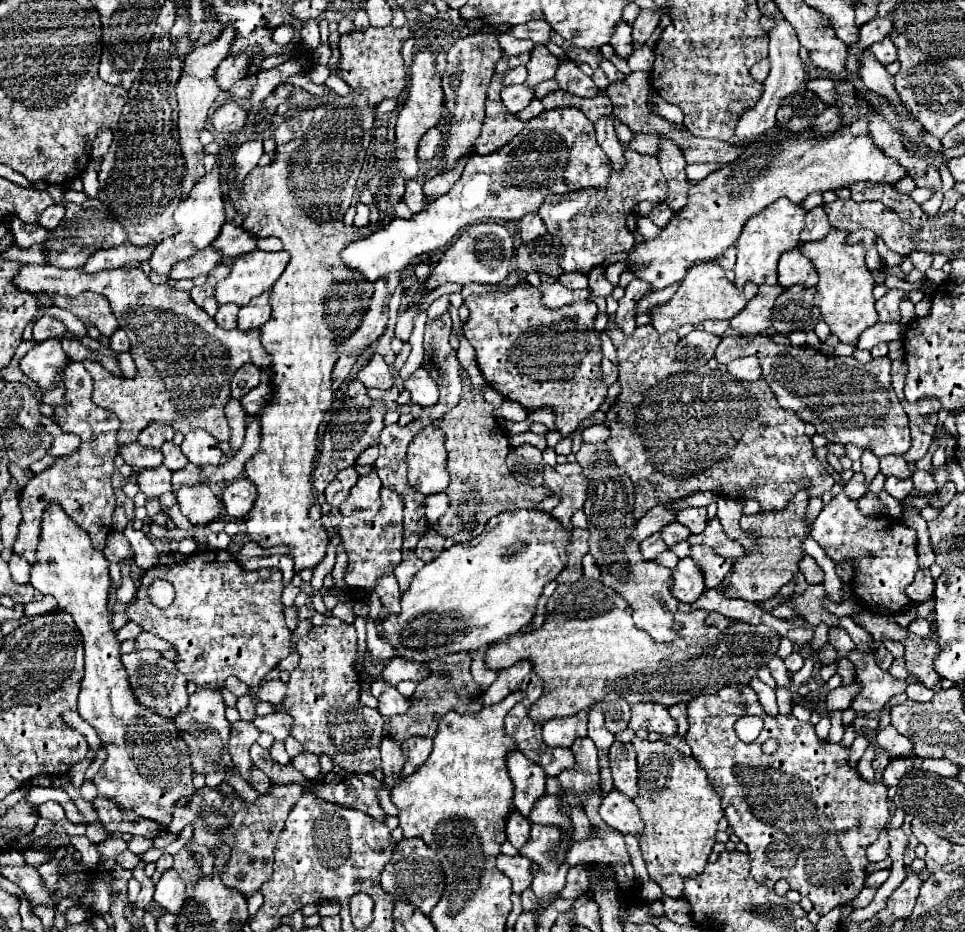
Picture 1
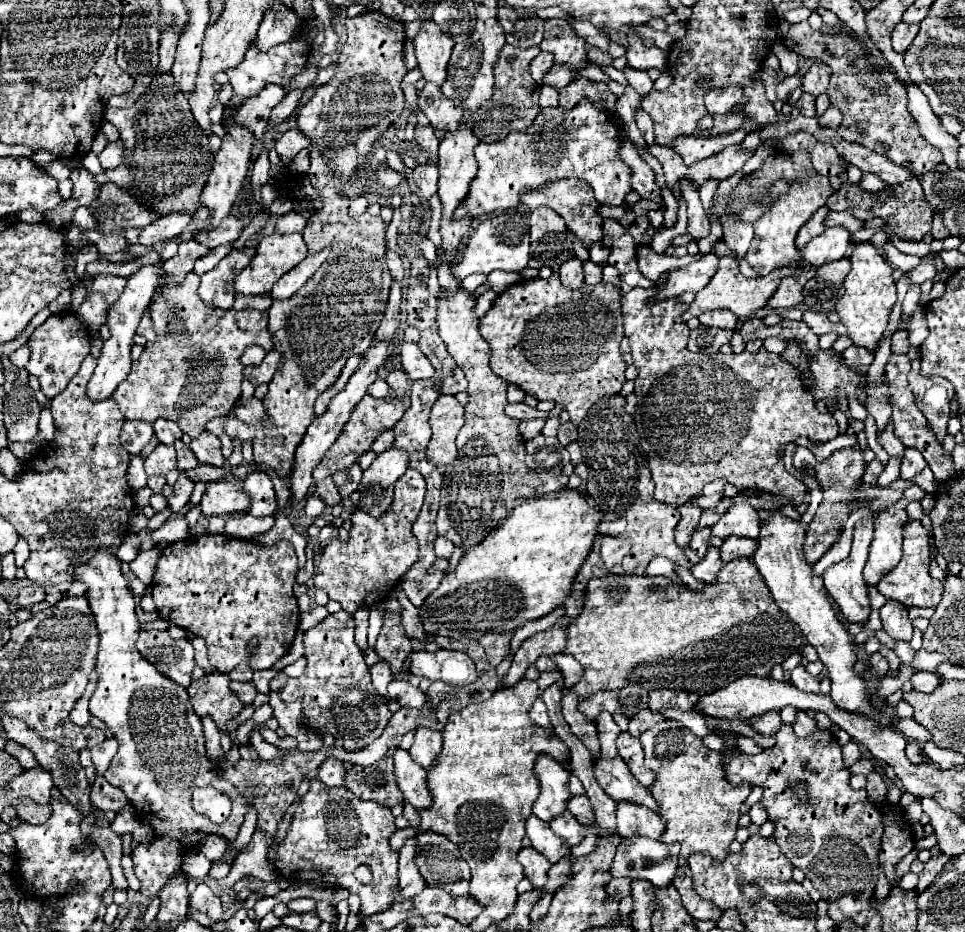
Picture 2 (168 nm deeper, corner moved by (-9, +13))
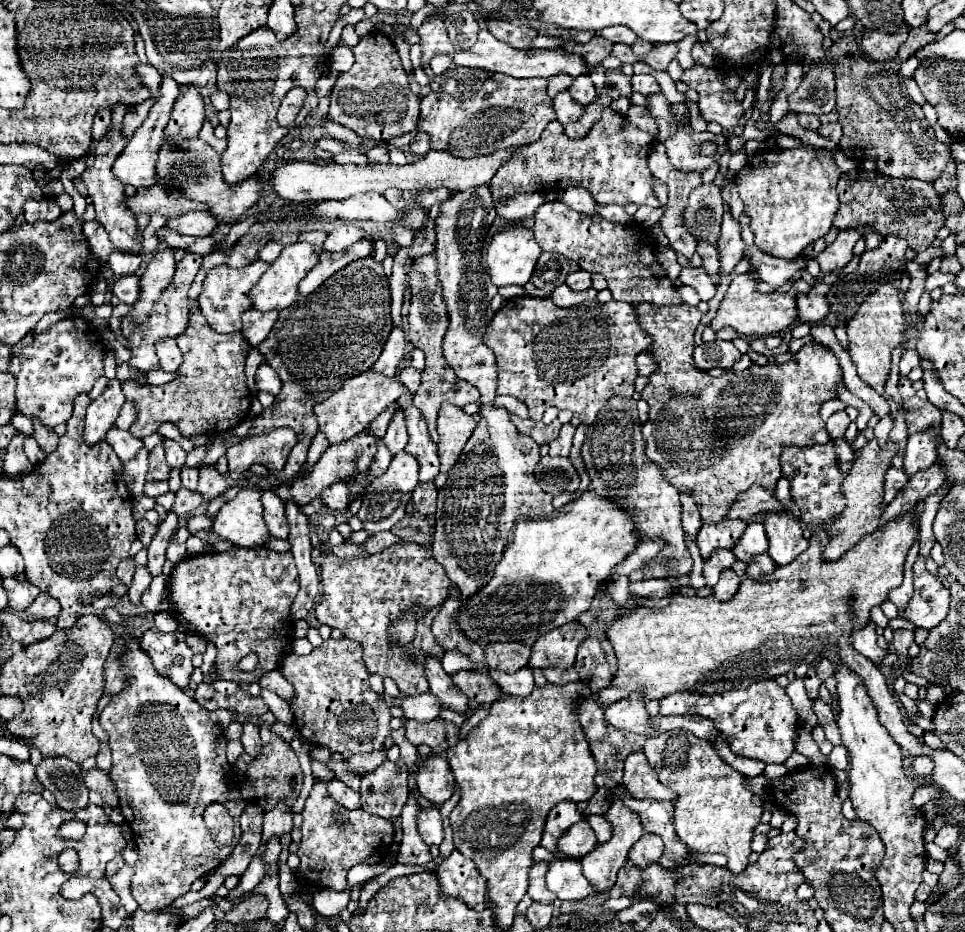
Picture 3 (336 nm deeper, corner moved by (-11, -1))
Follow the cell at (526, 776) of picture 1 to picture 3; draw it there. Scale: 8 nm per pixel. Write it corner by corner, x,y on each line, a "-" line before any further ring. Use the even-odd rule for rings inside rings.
560,802
560,806
554,806
552,812
548,814
548,822
544,824
544,834
542,834
542,846
548,852
556,852
556,842
562,836
568,826
580,822
582,812
578,810
576,802

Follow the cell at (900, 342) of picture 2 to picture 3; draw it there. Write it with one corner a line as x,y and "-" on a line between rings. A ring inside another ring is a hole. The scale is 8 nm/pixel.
908,348
908,350
902,354
902,360
900,360
900,374
902,374
902,376
908,376
908,372
910,372
914,366
918,366
918,362
920,362
918,352
916,352
914,348

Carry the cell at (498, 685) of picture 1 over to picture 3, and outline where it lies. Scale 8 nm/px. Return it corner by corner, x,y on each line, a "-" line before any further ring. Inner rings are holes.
568,622
568,626
560,626
560,630
552,630
540,636
530,654
528,668
534,670
558,666
562,670
570,668
576,658
578,644
586,638
586,628
578,622

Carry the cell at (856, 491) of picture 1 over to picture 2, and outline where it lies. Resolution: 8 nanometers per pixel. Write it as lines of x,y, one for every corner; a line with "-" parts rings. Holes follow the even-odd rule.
872,460
872,462
868,464
868,468
866,468
866,474
864,474
862,482
864,482
864,484
870,484
870,486
876,486
878,476
880,476
882,470
884,470
884,464
878,462
878,460

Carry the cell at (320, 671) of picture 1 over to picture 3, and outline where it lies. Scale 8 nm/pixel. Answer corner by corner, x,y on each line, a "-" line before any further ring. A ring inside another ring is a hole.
340,638
326,640
322,646
314,648
308,656
290,654
280,666
280,674
294,686
294,696
290,698
290,708
296,718
298,732
312,746
324,746
332,752
340,752
344,758
354,754
366,754
382,750
390,734
390,708
380,694
376,694
368,684
368,670
362,660
362,646
356,640

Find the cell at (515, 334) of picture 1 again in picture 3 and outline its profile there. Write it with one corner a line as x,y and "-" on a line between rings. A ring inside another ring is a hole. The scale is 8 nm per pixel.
516,296
506,300
506,304
494,314
486,328
484,344
490,346
498,362
498,394
510,394
522,400
532,420
542,420
546,408
554,406
558,410
570,410
580,416
582,424
592,424
598,410
606,406
612,396
630,398
634,394
636,354
644,352
652,340
640,330
636,322
636,312
632,304
610,300
600,304
598,300
588,300
570,308
560,308
552,298
532,298

